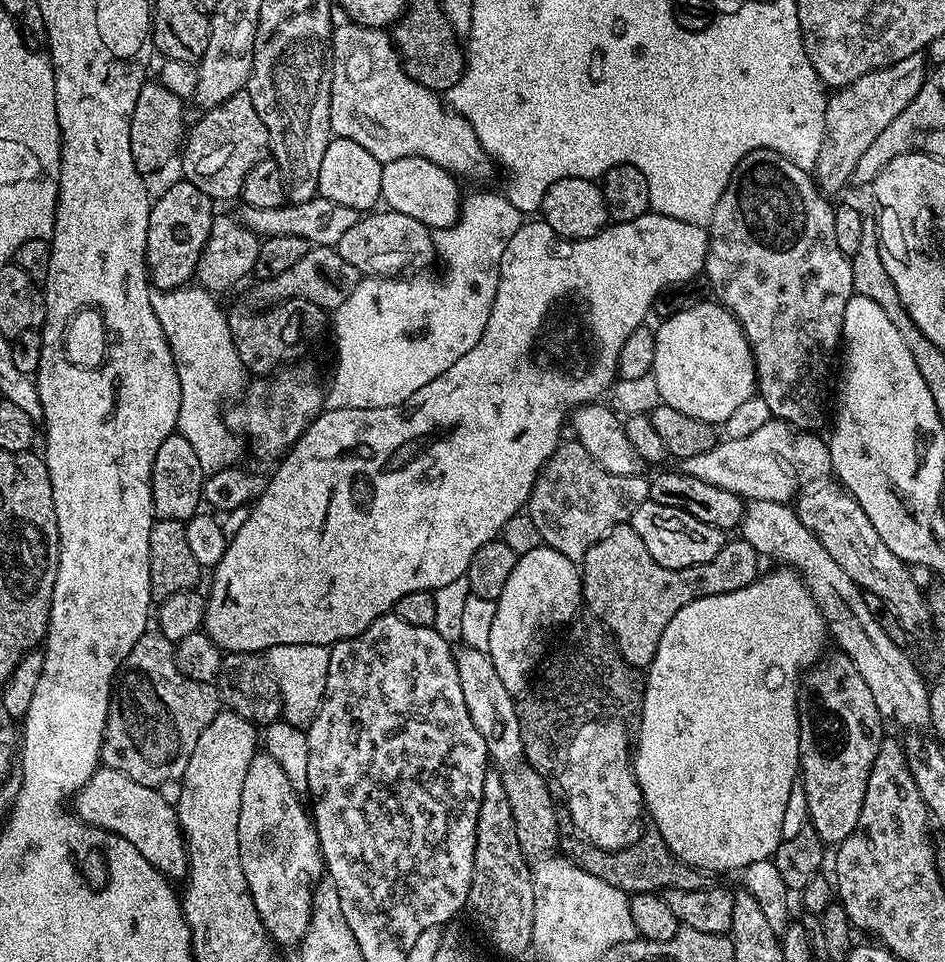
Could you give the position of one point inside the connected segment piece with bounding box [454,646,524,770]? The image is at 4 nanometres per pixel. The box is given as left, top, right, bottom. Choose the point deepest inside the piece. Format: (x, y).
(492, 706)

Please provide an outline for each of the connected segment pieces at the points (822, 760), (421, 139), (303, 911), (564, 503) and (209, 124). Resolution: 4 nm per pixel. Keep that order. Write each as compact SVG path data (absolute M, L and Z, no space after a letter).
M840 650L834 652L833 656L825 655L819 661L818 666L809 667L803 673L802 687L798 692L798 707L800 709L800 770L798 776L802 781L802 787L806 794L810 827L818 834L818 838L822 838L825 846L839 846L846 838L850 838L854 826L858 826L858 814L862 814L862 798L866 798L866 782L870 778L870 770L874 766L874 758L878 758L880 744L886 739L886 732L884 732L886 721L881 716L878 706L874 702L874 694L870 694L870 686L866 686L862 674L858 674L858 666L854 666L854 662L848 656L845 656Z
M343 23L333 27L330 41L330 126L333 137L341 136L350 138L350 142L358 142L358 146L370 150L370 154L374 154L382 165L398 158L421 156L460 178L473 176L480 180L490 175L494 169L493 161L478 142L468 119L449 107L432 89L410 78L393 37L382 28L363 28L361 24Z
M257 754L252 759L246 782L242 782L242 806L238 810L238 850L242 874L246 874L248 889L260 915L260 921L277 945L280 943L296 946L304 939L312 918L314 885L322 876L322 868L318 863L316 827L309 811L305 805L304 808L300 805L299 800L301 799L290 786L286 774L282 774L282 766L278 766L272 756Z
M568 438L556 445L554 454L537 474L532 492L528 495L526 514L534 522L534 526L538 526L538 534L547 547L558 550L558 554L566 554L566 558L574 562L580 562L583 561L586 550L594 546L594 542L614 530L614 526L629 523L634 510L638 510L642 502L649 500L648 480L642 476L623 476L610 474L610 470L602 470L602 466L598 466L598 462L594 462L594 458L586 454L586 446L582 446L574 438Z
M247 91L226 98L226 102L207 109L203 115L204 117L193 128L191 125L182 144L182 155L179 160L181 159L180 168L184 171L181 172L183 179L198 186L198 190L202 190L210 197L215 197L219 188L232 196L239 197L244 187L246 174L250 174L250 170L254 170L254 166L258 166L258 162L262 162L269 155L270 143L266 126L262 118L258 118L258 110L254 110L254 102L250 102Z

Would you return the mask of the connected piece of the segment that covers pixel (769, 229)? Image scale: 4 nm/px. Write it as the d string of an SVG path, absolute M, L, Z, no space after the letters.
M779 154L767 157L769 160L748 158L741 163L737 173L728 183L718 206L707 225L708 257L704 263L703 275L708 276L712 288L716 291L715 299L723 304L735 316L742 326L744 337L752 348L752 357L756 363L756 387L758 395L770 406L773 417L785 420L797 430L816 430L824 416L824 407L828 404L828 379L832 376L832 359L837 359L838 349L842 344L842 318L846 314L846 302L850 302L853 288L851 282L851 259L842 250L838 250L838 241L834 234L834 208L826 196L817 187L815 179L805 169L799 168L794 161Z

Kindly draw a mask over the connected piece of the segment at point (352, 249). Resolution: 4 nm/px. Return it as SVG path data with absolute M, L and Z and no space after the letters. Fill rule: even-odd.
M372 210L361 215L360 220L354 222L354 226L350 226L350 230L346 230L346 234L342 234L342 238L337 242L336 251L342 254L342 258L346 258L346 262L350 262L350 266L354 266L365 277L396 278L401 274L419 273L416 272L419 268L424 268L432 259L437 259L438 253L433 229L426 227L422 222L418 222L418 218L410 218L410 214L398 214L391 210L380 211Z

